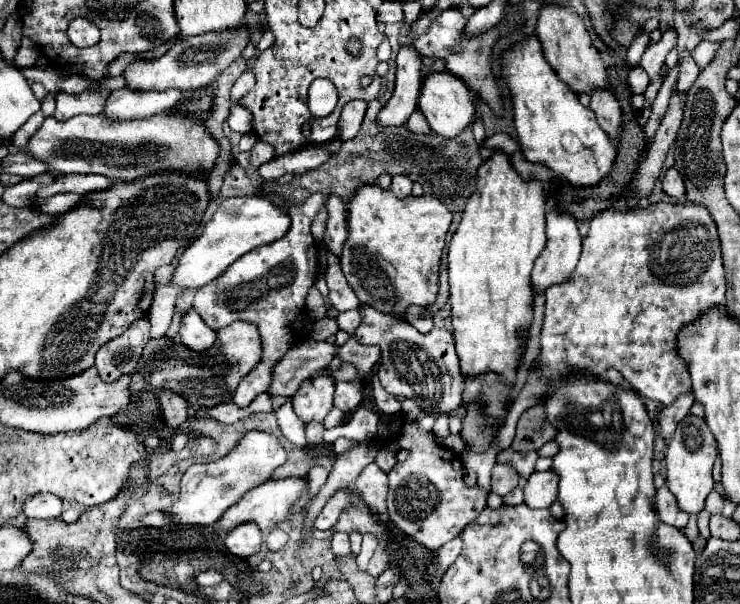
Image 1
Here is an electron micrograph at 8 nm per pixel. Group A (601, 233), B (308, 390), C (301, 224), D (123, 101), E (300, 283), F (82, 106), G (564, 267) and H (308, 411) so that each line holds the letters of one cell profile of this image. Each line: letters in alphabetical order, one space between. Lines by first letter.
A
B H
C E
D
F
G

